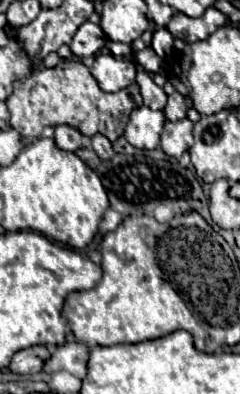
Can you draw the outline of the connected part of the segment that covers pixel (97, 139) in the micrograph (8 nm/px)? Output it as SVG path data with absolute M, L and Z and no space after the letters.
M102 134L92 136L92 148L94 148L94 152L96 152L102 160L110 160L110 158L114 156L114 150L112 150L110 140L108 140L106 136L102 136Z

